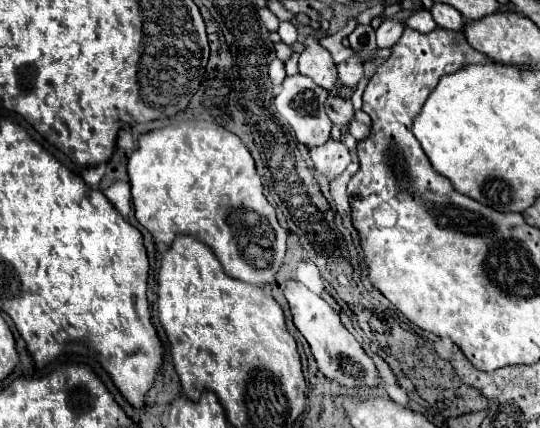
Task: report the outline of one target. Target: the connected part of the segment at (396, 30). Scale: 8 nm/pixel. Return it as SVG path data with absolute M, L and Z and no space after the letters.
M384 19L380 23L380 27L376 29L376 41L378 41L378 47L384 49L384 47L392 47L400 37L402 37L402 31L404 31L404 25L396 19Z

